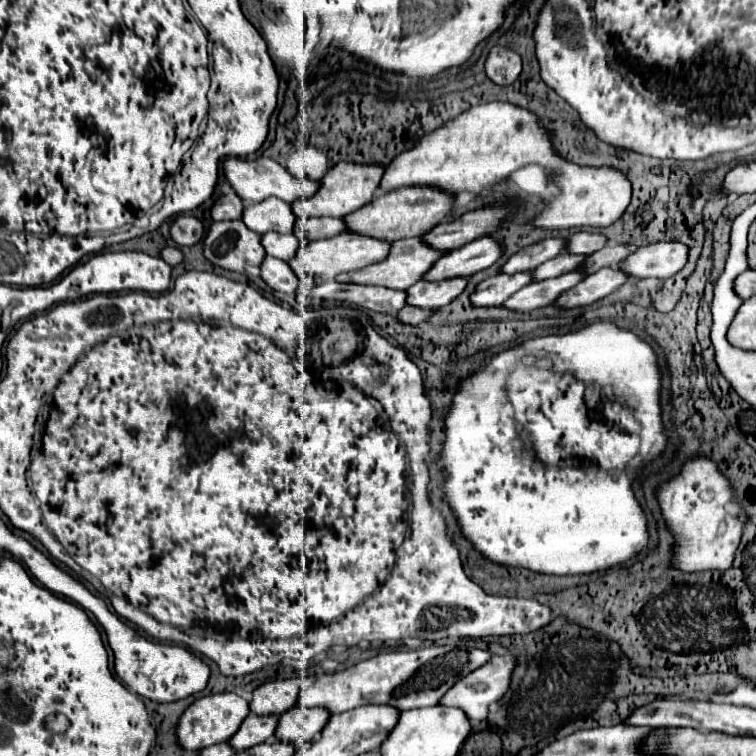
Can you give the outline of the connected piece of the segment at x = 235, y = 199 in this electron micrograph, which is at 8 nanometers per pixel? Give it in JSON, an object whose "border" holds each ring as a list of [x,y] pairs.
{"border":[[[231,192],[215,202],[215,206],[211,208],[211,216],[213,220],[239,220],[243,216],[243,208],[243,200],[235,192]]]}

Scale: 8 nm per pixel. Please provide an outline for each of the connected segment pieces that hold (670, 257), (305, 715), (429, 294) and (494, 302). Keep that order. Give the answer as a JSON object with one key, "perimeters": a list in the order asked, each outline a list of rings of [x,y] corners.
{"perimeters":[[[[657,242],[637,248],[623,268],[635,278],[671,278],[687,264],[689,248],[683,242]]],[[[297,704],[281,714],[275,736],[283,742],[295,742],[297,746],[307,744],[325,728],[329,716],[331,714],[327,708],[303,708]]],[[[449,278],[449,280],[439,280],[439,282],[429,282],[429,280],[419,280],[411,290],[407,290],[407,304],[409,306],[419,306],[419,308],[441,308],[455,300],[465,286],[469,284],[469,278]]],[[[517,272],[517,274],[497,274],[483,280],[477,290],[471,294],[473,306],[501,306],[507,298],[511,298],[517,290],[533,282],[533,272]]]]}

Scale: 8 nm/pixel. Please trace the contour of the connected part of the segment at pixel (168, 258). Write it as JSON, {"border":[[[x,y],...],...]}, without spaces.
{"border":[[[163,248],[161,256],[169,266],[177,266],[179,262],[183,262],[183,252],[179,248]]]}

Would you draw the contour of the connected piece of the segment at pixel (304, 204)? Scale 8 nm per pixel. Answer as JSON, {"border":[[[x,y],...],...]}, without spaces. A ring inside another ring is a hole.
{"border":[[[339,162],[321,178],[321,188],[319,188],[319,192],[315,196],[299,198],[297,202],[293,202],[293,212],[299,218],[311,218],[311,216],[345,218],[347,214],[353,214],[355,210],[363,208],[367,202],[371,202],[377,196],[383,172],[385,172],[385,168],[381,164]]]}

